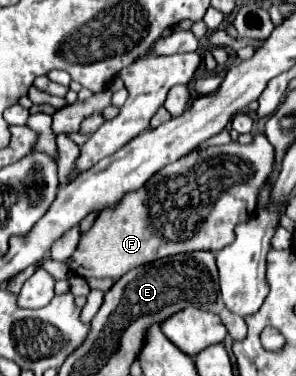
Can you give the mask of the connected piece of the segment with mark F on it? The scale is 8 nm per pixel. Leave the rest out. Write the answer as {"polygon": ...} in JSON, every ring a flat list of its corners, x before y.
{"polygon":[[256,135,252,143,228,143,220,147,208,147,206,151,192,151,180,161,166,165,144,189,136,193,128,193,116,209,104,209,92,229,80,237,80,243,74,255,66,261,70,271,80,277,96,277,96,279,120,279,134,267,140,267,148,261,156,261,160,257,196,251,196,249,212,249,214,253,224,249,234,241,234,227,246,217,252,215,258,203,258,195,268,179,274,177,274,147,266,139,266,135]]}

